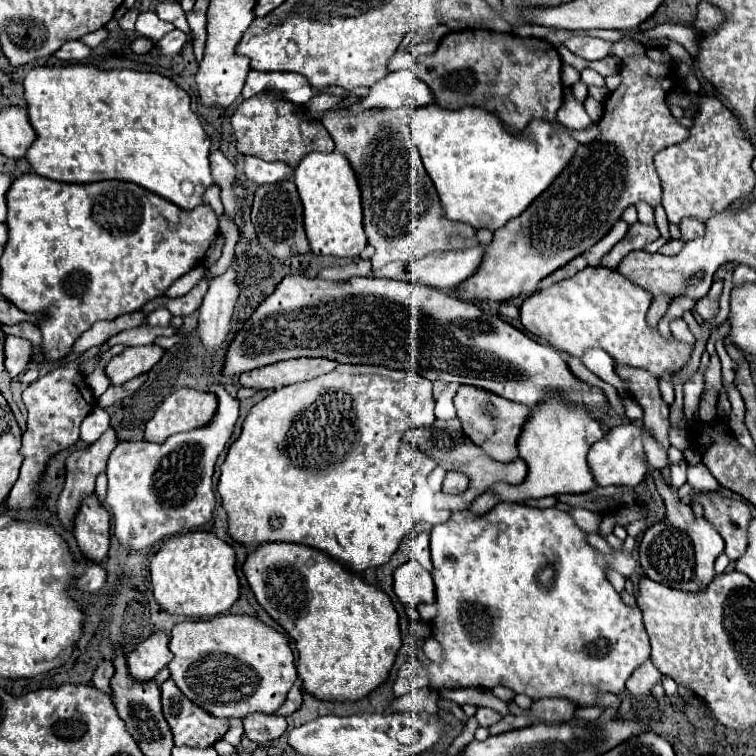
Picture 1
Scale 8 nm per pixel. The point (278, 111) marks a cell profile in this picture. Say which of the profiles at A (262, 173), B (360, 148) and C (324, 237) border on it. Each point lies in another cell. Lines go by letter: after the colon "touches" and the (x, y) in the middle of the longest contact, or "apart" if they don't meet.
A: touches (270, 161)
B: touches (329, 134)
C: touches (312, 152)

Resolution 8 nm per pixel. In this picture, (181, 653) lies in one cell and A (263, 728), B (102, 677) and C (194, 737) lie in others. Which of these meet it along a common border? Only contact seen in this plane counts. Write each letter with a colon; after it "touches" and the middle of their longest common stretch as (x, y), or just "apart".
A: touches (258, 712)
B: apart
C: touches (196, 704)

